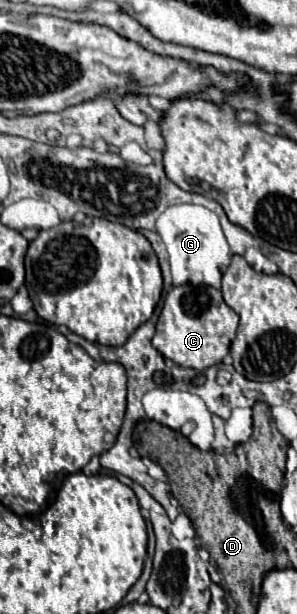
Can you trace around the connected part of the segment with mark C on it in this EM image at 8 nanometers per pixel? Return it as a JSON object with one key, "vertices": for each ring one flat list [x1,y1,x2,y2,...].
{"vertices":[[177,286,173,288,163,304,161,316,157,320,157,332,153,336,153,346,169,360,183,368,205,370,209,366,221,364,229,354,229,346,235,338,239,316,227,308,221,298,221,290,209,286]]}

